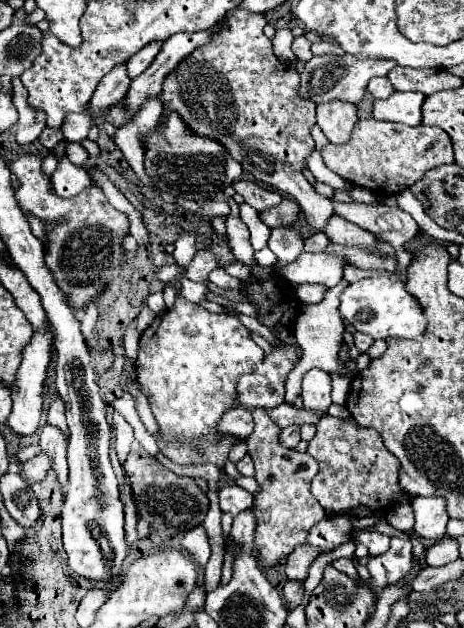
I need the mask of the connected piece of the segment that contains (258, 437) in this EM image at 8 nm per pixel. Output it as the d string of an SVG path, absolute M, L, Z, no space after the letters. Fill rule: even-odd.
M251 409L253 419L255 419L255 429L253 433L247 437L247 453L251 455L253 463L255 463L255 481L259 483L259 491L253 495L253 505L251 509L255 511L255 519L257 519L257 527L255 527L255 553L259 555L259 565L265 569L273 567L275 563L279 563L281 559L285 559L295 547L303 545L307 541L307 533L313 525L317 525L321 519L327 517L325 509L319 507L319 501L311 495L309 487L311 487L311 479L315 477L315 473L319 471L319 465L315 459L311 459L311 455L307 453L297 453L295 449L285 449L279 445L279 433L281 429L267 417L265 409Z

